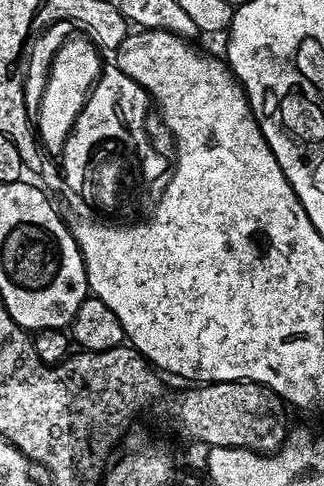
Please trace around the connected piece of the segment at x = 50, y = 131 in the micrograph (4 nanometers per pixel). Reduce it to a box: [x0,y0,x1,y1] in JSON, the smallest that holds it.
[35,37,103,156]

